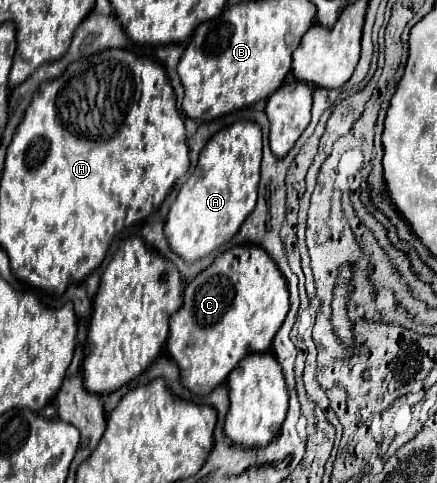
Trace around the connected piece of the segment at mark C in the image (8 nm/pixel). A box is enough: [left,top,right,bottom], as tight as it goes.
[167,245,287,395]

